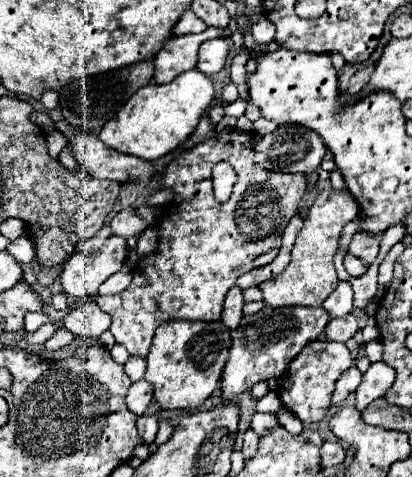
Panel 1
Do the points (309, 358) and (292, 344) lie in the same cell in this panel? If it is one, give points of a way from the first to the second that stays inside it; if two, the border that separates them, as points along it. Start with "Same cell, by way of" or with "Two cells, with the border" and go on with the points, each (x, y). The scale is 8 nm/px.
Two cells, with the border (280, 378), (286, 372), (289, 364), (295, 360), (307, 344), (323, 338)

